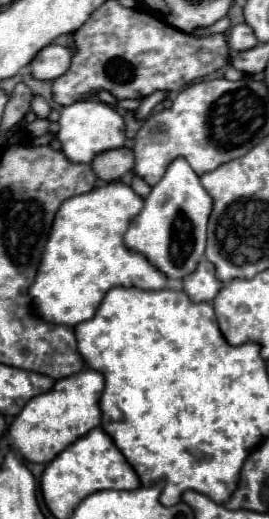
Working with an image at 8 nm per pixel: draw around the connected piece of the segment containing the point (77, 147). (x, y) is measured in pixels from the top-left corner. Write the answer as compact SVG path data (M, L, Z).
M77 101L61 109L57 139L61 143L61 153L71 163L91 163L95 155L109 149L121 149L125 145L125 123L123 117L109 105L101 101Z

